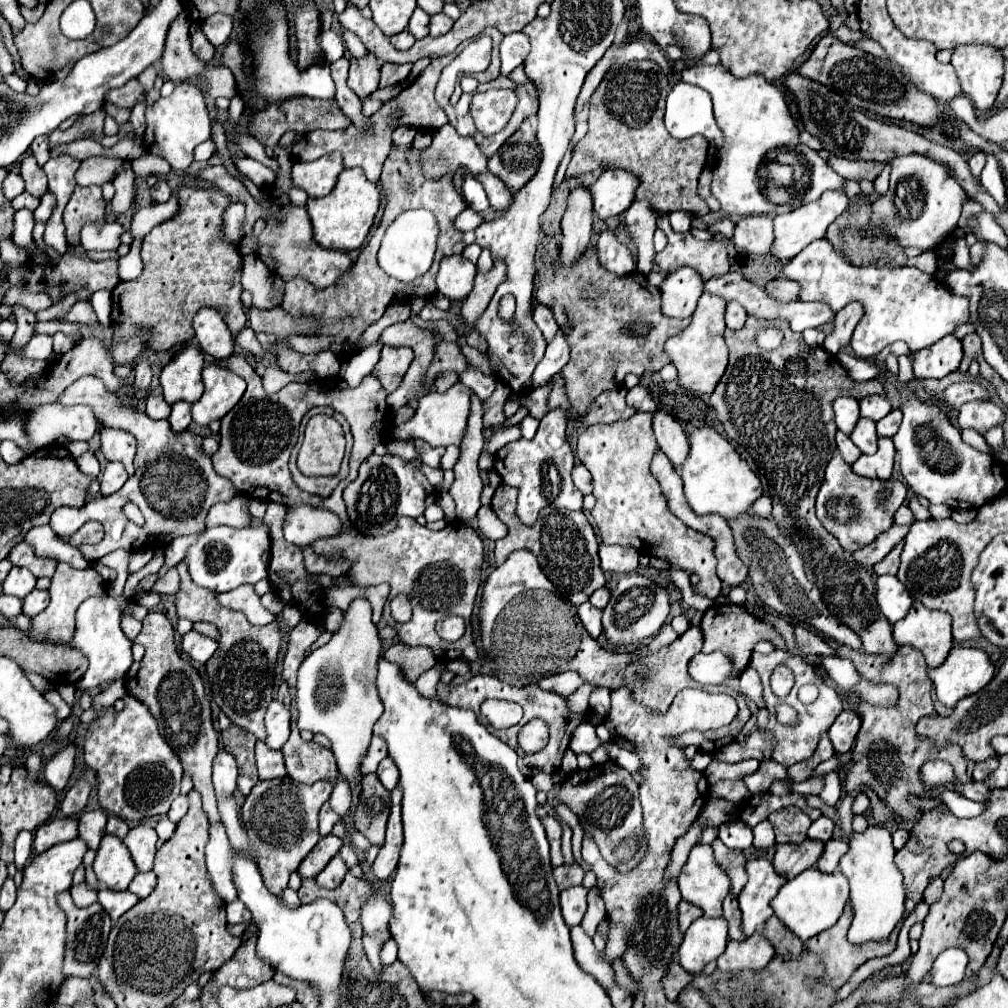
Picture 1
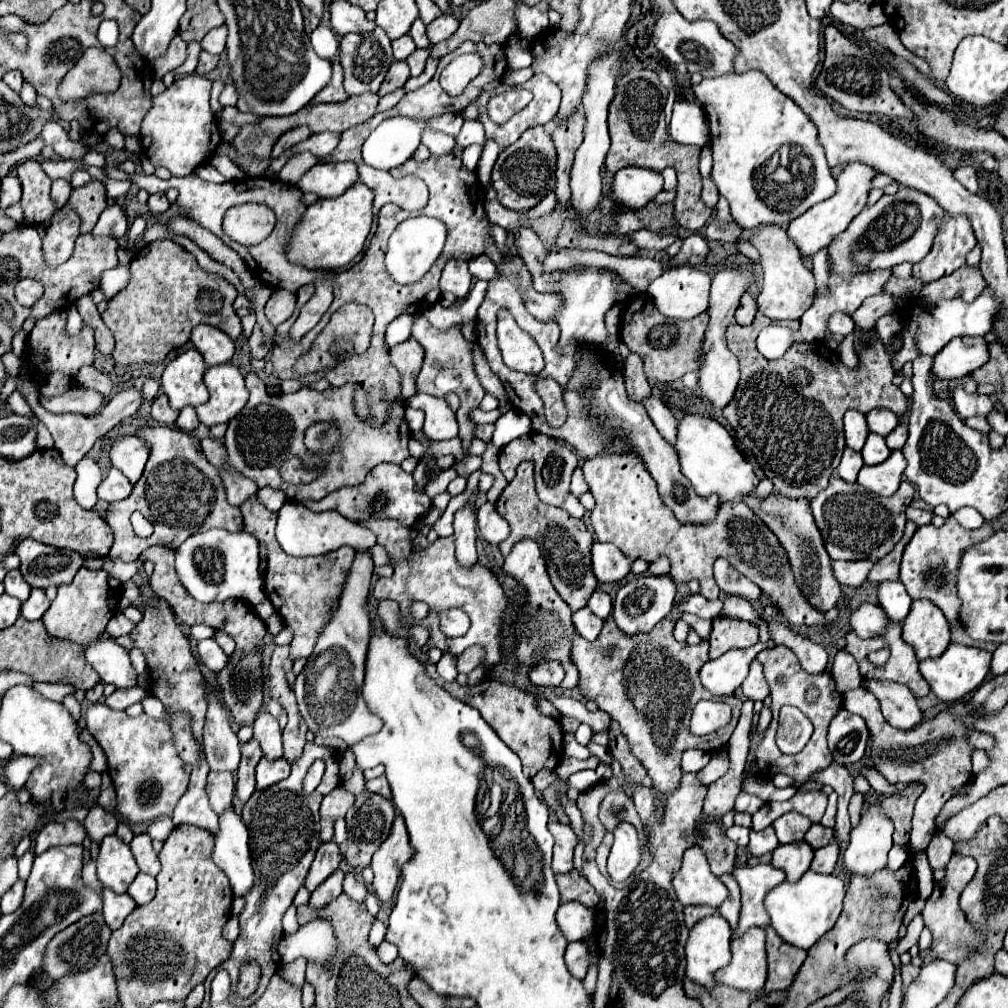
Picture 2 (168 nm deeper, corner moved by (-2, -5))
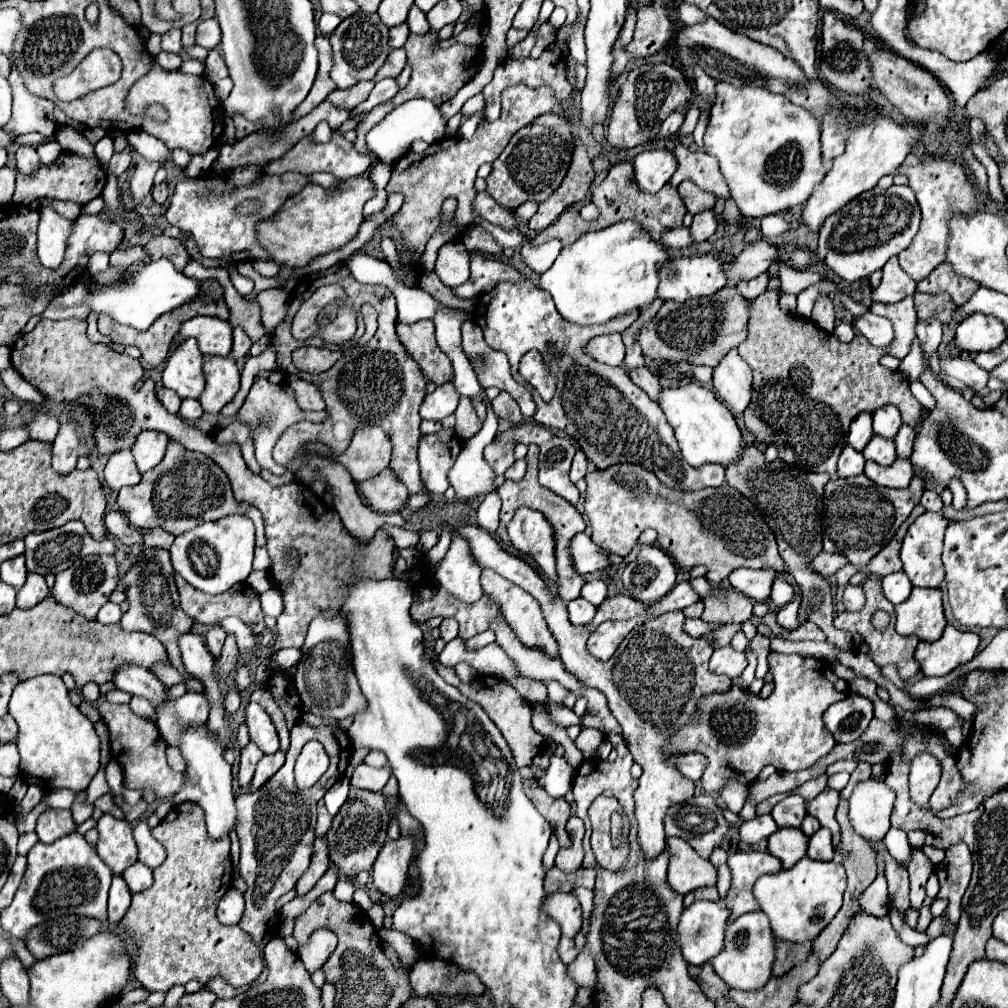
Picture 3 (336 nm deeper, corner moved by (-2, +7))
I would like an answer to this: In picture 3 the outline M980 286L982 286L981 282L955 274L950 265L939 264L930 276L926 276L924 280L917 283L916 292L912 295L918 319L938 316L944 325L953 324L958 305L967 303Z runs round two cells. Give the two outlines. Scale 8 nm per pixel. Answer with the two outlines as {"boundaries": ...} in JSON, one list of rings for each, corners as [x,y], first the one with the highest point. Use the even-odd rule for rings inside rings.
{"boundaries":[[[[942,263],[931,272],[930,276],[926,276],[924,280],[917,283],[916,292],[944,293],[951,296],[955,304],[964,305],[980,286],[982,286],[981,282],[957,275],[950,265]]],[[[914,292],[912,296],[918,319],[938,316],[944,325],[953,324],[958,305],[953,302],[951,296],[944,293],[927,294],[921,292]]]]}

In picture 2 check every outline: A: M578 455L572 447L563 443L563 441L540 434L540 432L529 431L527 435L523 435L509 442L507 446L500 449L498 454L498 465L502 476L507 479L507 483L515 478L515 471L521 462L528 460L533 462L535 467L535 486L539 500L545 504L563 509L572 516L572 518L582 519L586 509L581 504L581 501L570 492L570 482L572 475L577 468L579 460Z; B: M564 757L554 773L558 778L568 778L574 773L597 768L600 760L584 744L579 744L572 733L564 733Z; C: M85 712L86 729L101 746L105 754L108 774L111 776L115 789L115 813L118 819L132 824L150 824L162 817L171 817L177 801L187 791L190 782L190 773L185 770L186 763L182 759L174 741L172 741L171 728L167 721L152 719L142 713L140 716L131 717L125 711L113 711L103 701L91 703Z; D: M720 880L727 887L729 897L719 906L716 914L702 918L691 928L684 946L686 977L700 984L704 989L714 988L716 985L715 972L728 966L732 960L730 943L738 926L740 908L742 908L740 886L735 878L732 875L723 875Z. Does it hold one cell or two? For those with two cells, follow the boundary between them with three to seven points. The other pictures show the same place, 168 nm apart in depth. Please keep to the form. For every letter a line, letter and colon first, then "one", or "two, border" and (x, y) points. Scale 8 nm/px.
A: one
B: two, border (592, 755), (585, 759), (574, 756), (564, 757)
C: one
D: two, border (717, 911), (729, 925), (732, 933)

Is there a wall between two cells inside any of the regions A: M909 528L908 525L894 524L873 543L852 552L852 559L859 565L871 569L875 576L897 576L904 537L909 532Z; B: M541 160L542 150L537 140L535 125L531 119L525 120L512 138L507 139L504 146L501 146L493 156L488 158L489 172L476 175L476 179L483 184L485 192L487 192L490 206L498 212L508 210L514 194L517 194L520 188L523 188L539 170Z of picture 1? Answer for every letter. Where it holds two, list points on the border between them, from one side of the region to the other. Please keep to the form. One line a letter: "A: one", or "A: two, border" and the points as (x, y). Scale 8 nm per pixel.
A: two, border (903, 540), (886, 555), (870, 568)
B: two, border (489, 172), (495, 175), (513, 194)

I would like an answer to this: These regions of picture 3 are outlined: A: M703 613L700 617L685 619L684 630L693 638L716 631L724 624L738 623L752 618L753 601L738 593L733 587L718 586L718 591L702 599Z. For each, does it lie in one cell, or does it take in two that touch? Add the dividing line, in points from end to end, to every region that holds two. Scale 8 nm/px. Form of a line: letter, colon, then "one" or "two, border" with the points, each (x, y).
A: two, border (700, 616), (707, 622), (722, 624)

